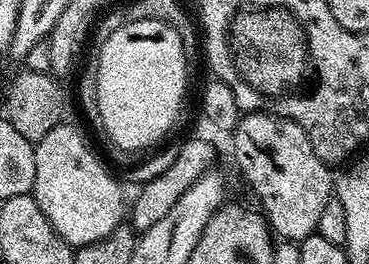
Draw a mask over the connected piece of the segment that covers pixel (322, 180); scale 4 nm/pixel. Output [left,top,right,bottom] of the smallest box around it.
[232,112,335,243]

